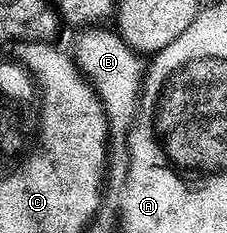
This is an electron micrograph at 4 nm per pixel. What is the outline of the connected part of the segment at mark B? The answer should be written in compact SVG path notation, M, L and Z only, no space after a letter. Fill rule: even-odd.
M91 25L79 35L75 43L73 58L79 74L90 84L103 107L103 116L107 119L109 136L109 166L111 179L115 185L121 185L127 179L127 133L135 119L135 108L139 103L139 88L143 86L145 63L140 52L125 45L121 36L114 30L106 31L103 25Z

